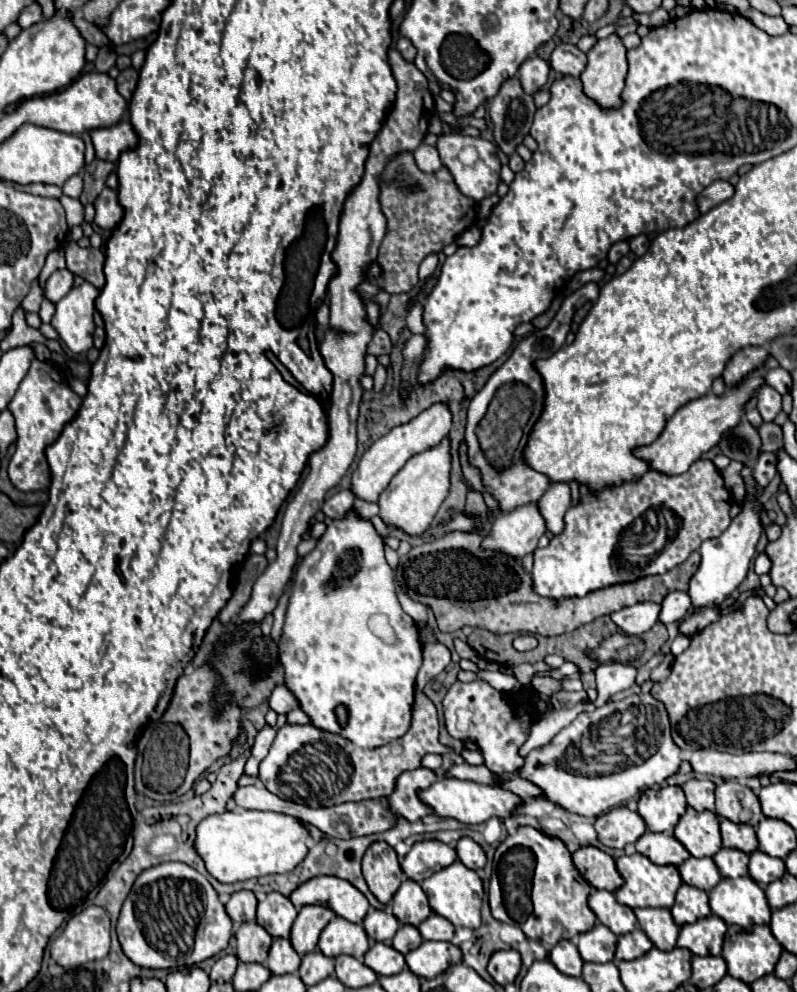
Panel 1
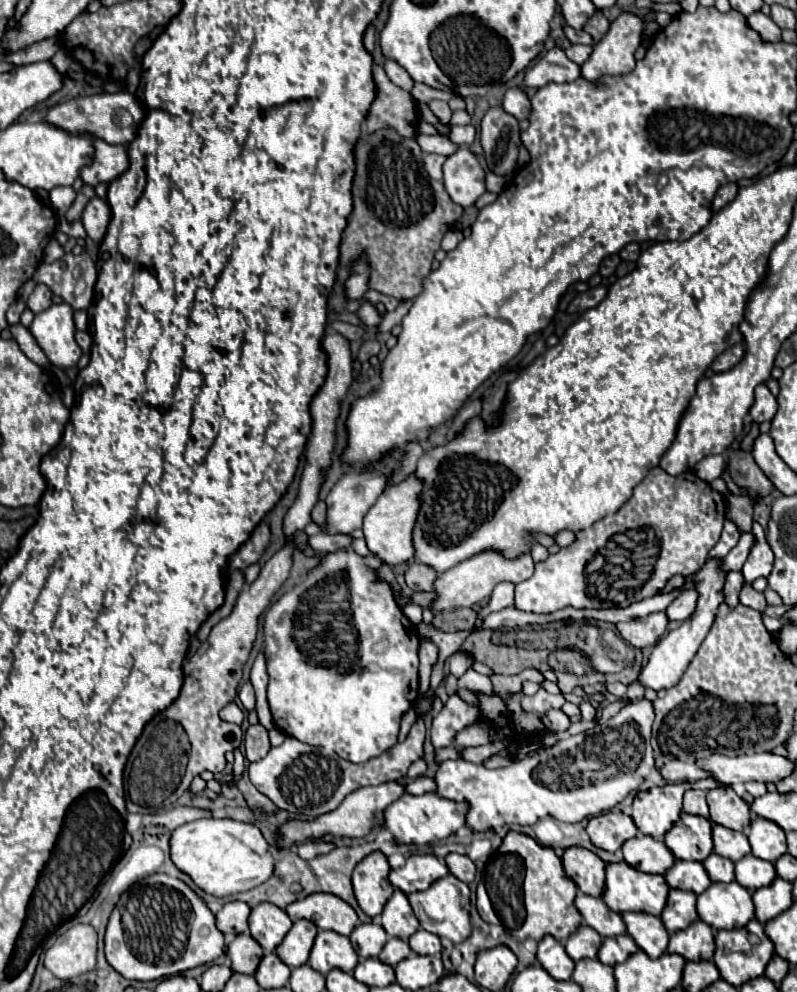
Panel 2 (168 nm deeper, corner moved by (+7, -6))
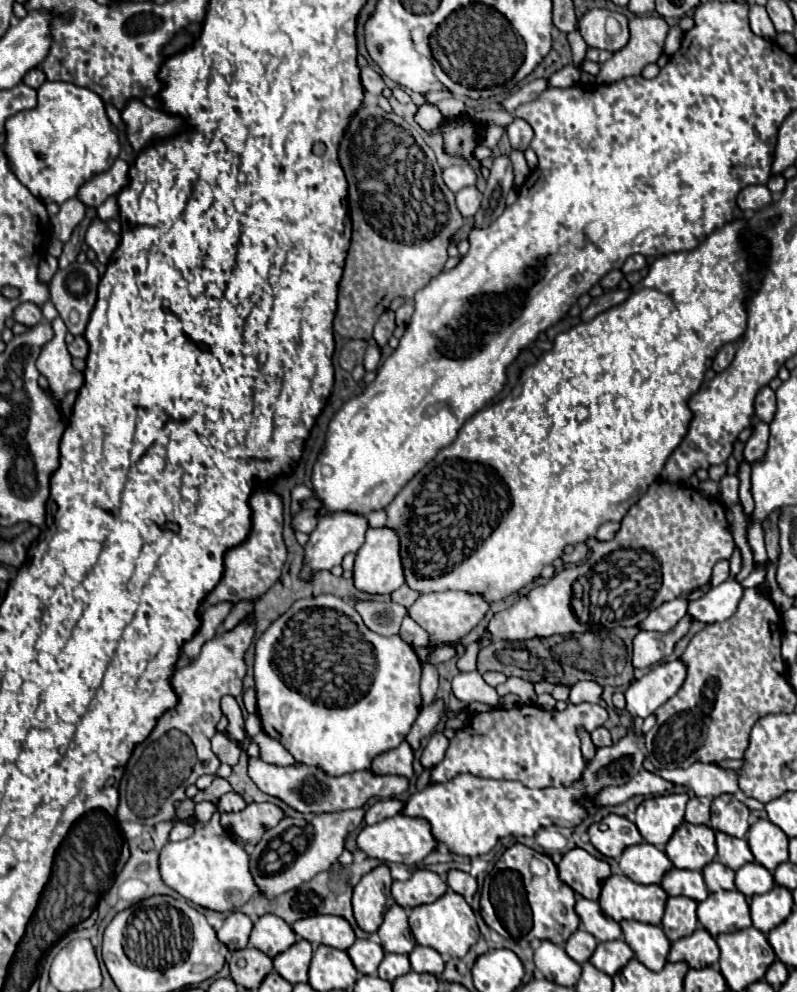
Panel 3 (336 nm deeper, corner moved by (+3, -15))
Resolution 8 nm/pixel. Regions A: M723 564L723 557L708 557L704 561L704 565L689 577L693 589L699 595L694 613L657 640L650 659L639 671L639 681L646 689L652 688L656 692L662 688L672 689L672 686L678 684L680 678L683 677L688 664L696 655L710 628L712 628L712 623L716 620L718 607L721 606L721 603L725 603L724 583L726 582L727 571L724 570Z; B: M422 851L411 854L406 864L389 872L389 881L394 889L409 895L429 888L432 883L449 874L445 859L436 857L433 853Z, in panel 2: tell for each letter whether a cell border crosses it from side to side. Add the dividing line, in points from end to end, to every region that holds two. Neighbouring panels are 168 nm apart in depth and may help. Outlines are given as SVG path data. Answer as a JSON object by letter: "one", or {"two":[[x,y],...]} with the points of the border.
{"A":"one","B":"one"}

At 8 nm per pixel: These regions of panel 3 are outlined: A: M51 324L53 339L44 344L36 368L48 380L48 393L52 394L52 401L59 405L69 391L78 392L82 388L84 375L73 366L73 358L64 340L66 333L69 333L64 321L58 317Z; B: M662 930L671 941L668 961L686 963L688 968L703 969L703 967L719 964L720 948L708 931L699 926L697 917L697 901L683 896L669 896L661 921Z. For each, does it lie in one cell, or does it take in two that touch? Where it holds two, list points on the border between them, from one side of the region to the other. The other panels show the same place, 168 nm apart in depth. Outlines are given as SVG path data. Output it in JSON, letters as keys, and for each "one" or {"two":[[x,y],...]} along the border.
{"A":"one","B":{"two":[[699,926],[690,934],[671,942]]}}

